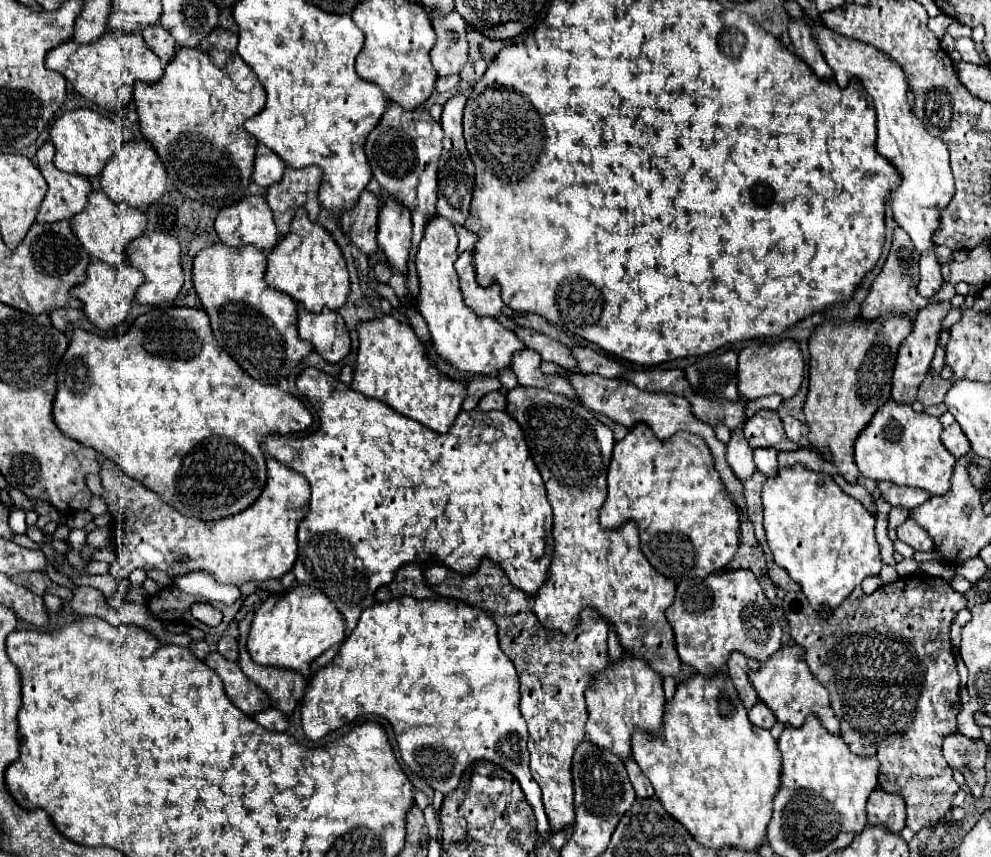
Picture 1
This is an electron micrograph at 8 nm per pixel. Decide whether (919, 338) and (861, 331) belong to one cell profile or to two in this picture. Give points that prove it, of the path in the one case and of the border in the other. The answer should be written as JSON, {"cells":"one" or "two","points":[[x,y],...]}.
{"cells":"two","points":[[892,399],[892,377],[897,352],[901,342],[911,333],[912,318]]}

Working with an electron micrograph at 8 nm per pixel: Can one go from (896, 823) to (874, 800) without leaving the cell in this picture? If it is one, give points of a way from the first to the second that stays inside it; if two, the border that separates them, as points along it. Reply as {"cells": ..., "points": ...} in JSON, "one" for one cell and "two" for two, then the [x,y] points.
{"cells":"one","points":[[897,822],[896,800],[887,802]]}

